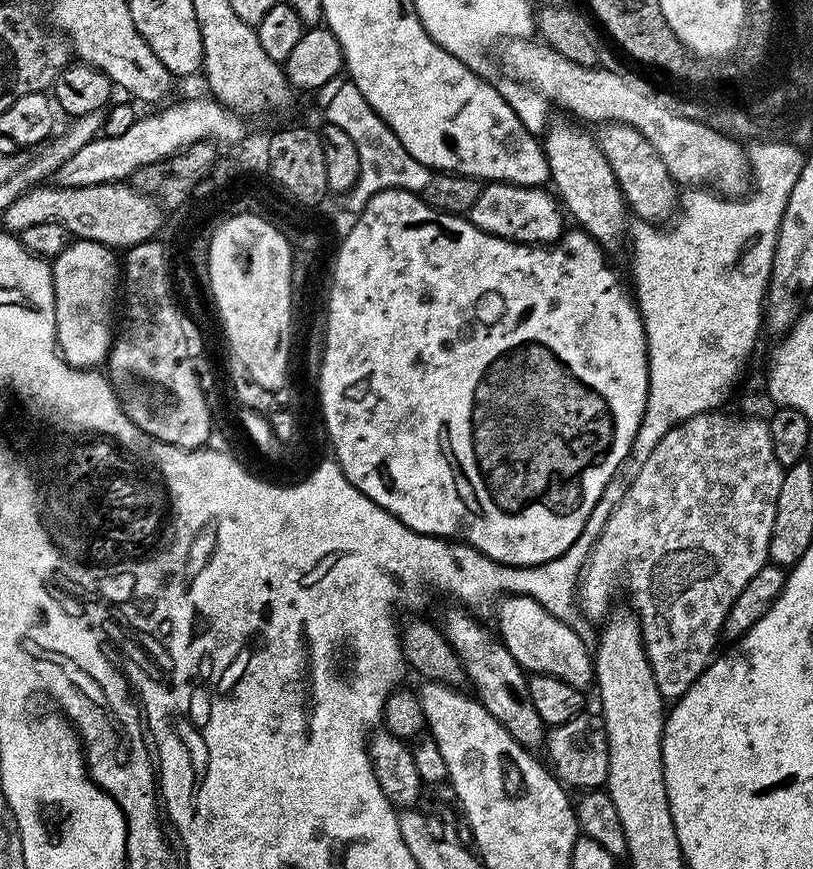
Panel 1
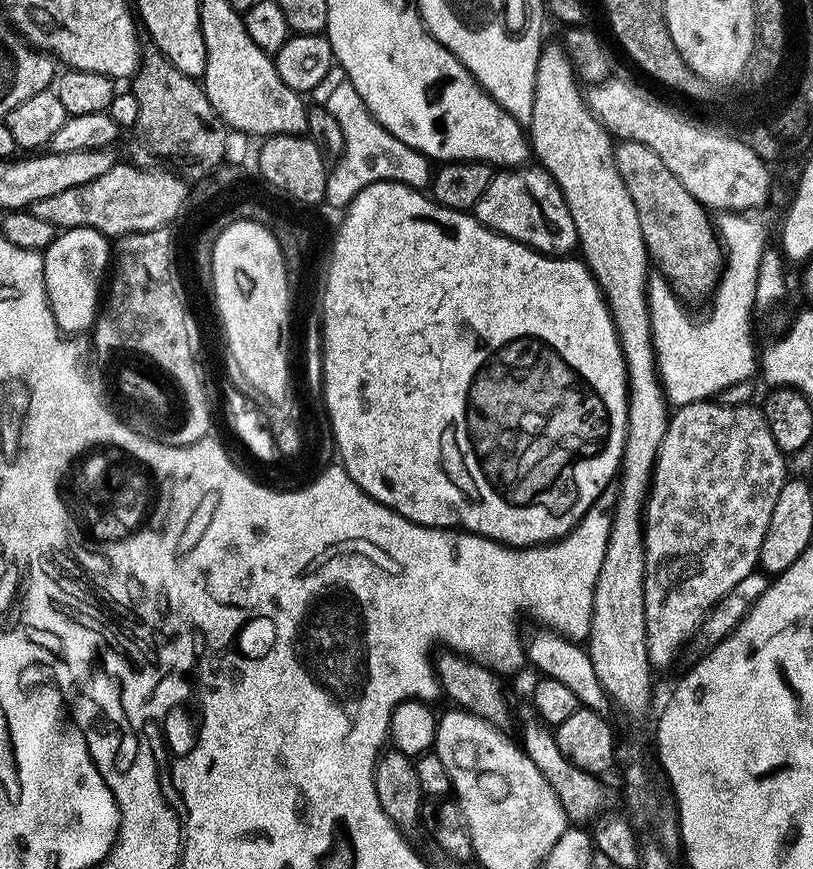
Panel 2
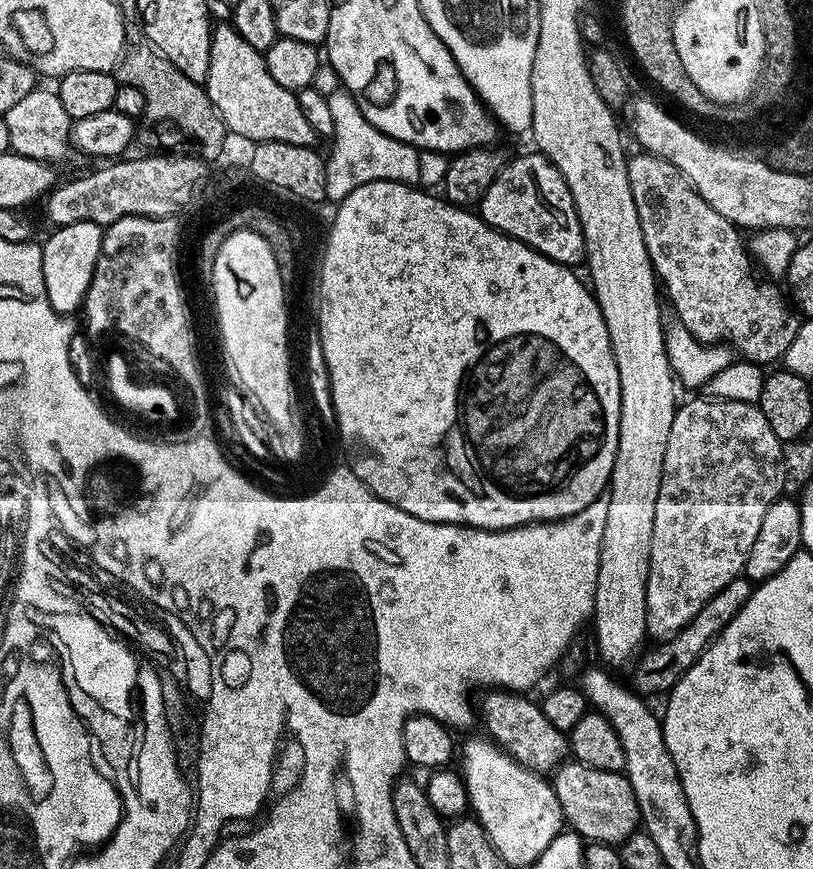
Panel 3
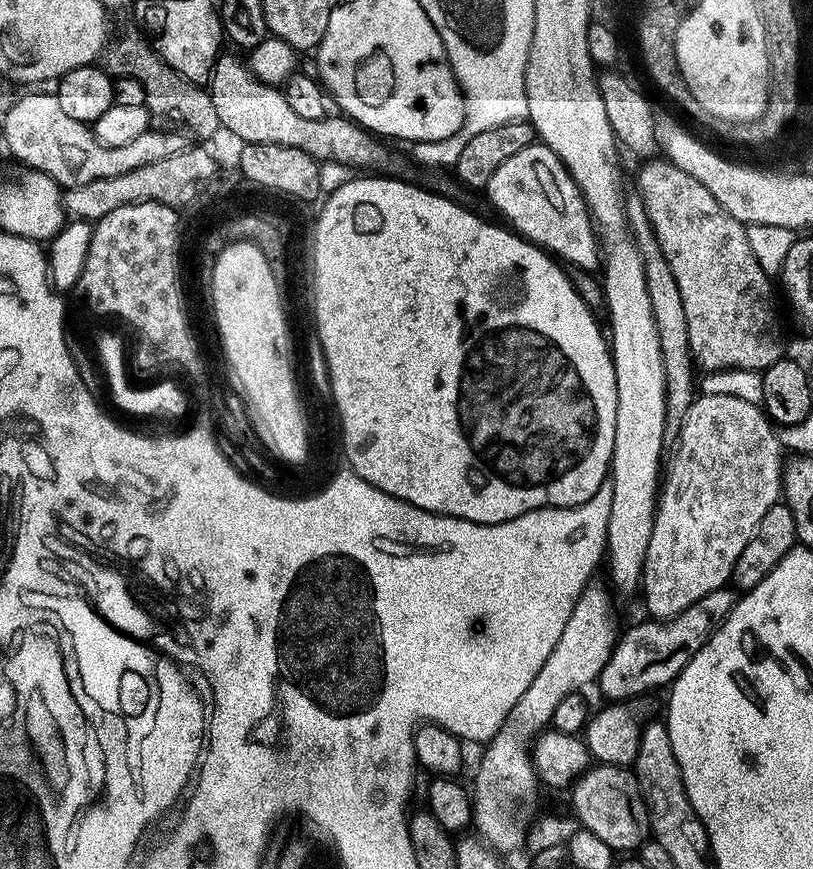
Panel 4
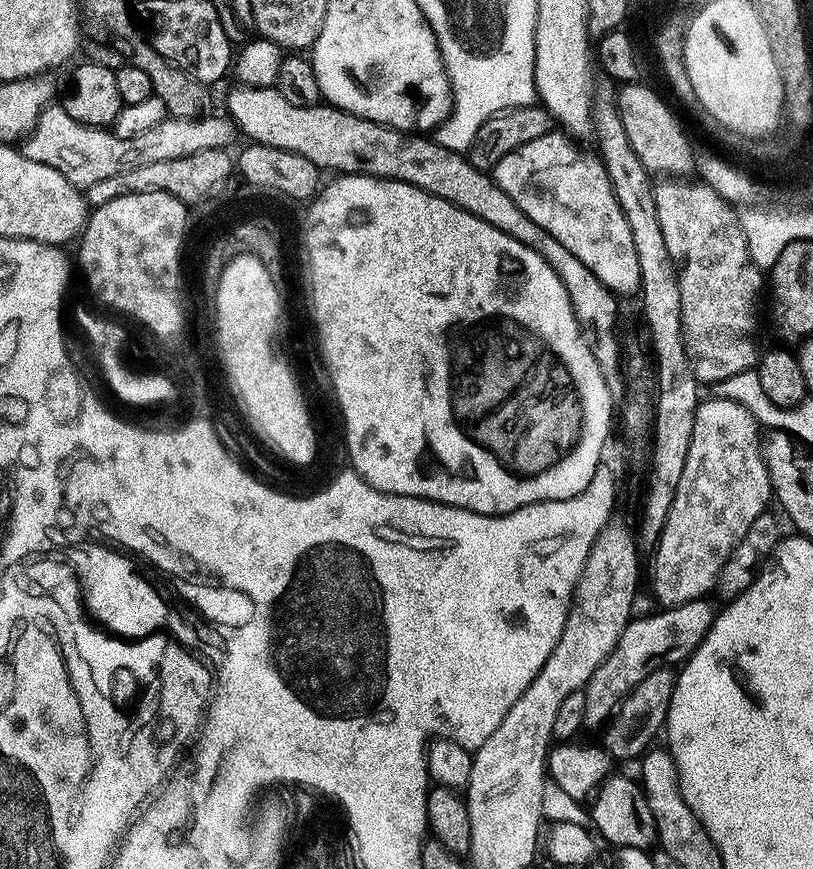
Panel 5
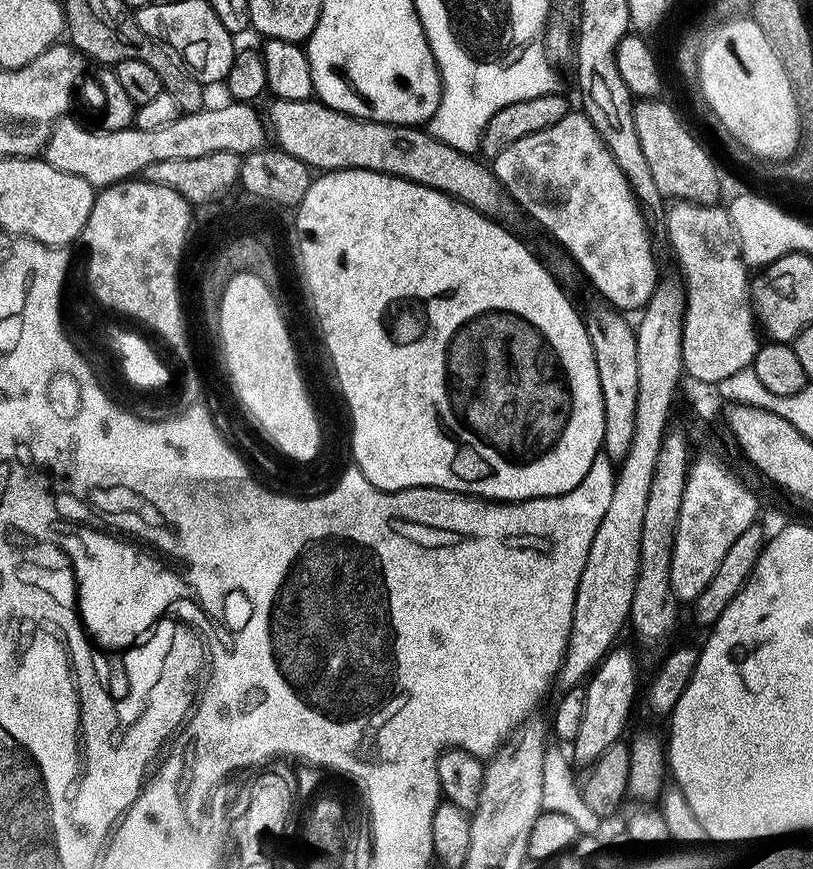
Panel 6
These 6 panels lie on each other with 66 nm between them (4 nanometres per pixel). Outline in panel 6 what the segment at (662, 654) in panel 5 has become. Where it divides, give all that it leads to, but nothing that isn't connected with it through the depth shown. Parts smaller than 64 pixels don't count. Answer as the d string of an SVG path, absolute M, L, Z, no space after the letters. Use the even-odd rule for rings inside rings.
M613 647L612 651L596 665L583 689L586 710L582 713L582 727L578 738L571 741L571 755L580 766L593 764L610 746L614 746L628 724L632 712L632 699L636 696L636 660L628 648ZM576 755L576 756L575 756ZM580 763L580 764L579 764Z

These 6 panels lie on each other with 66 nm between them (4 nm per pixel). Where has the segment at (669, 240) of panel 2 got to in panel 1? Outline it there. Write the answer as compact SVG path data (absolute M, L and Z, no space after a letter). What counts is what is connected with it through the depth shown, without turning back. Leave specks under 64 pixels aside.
M605 122L595 129L594 135L606 162L610 162L610 170L614 170L614 178L631 213L650 224L663 225L677 211L678 184L666 170L666 162L658 158L654 146L650 146L634 126L625 124Z

